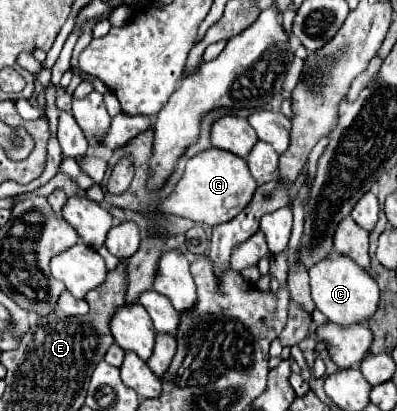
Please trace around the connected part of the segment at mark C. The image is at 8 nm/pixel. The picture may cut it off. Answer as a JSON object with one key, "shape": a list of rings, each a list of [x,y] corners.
{"shape":[[[330,252],[326,260],[320,260],[320,264],[314,264],[314,268],[310,268],[310,290],[316,308],[324,312],[330,322],[336,322],[340,326],[366,322],[366,318],[370,318],[376,312],[380,298],[378,284],[368,274],[368,270],[354,264],[350,256],[342,256],[340,252]]]}

